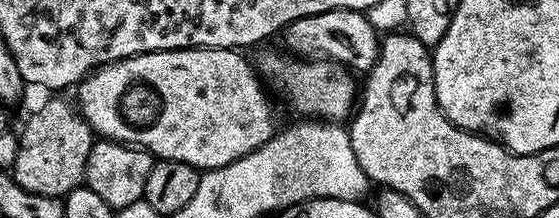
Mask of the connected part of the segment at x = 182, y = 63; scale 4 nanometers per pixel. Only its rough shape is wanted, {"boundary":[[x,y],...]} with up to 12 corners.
{"boundary":[[236,49],[133,54],[76,87],[94,135],[223,168],[273,106]]}

